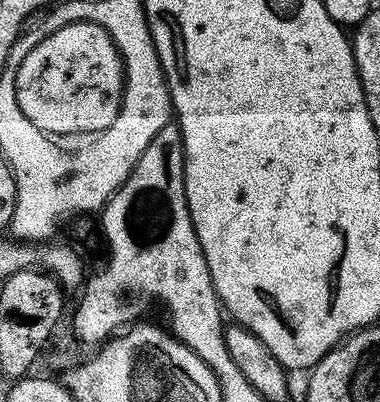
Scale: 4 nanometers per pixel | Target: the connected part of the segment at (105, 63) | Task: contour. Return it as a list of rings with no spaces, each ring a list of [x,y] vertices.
[[[82,21],[62,27],[46,36],[17,69],[20,110],[46,135],[97,134],[115,121],[124,88],[124,67],[107,29],[101,26]]]

